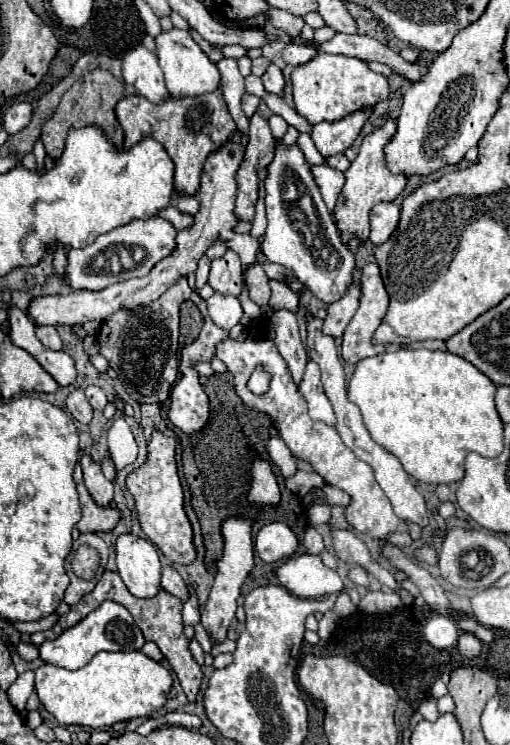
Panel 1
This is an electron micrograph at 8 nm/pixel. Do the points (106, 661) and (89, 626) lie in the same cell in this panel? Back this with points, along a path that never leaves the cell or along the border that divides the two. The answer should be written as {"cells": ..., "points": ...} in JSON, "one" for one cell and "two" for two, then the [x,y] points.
{"cells":"two","points":[[45,663],[54,664],[55,666],[73,671],[86,666],[97,652],[141,651]]}

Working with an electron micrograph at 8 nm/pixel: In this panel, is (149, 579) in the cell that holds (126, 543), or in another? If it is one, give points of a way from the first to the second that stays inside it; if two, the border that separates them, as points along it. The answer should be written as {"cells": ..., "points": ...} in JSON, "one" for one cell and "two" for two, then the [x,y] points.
{"cells":"one","points":[[151,575]]}

